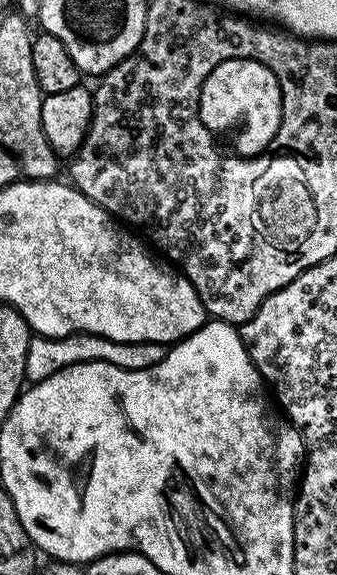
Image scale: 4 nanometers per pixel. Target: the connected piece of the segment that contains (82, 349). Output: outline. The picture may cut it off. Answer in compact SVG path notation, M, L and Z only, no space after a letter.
M65 335L62 339L45 339L33 337L30 349L26 353L25 380L29 384L41 383L46 377L66 369L70 365L81 361L95 361L97 363L113 363L124 367L128 371L141 371L153 367L163 361L166 354L165 344L162 343L119 343L104 339L100 335Z

